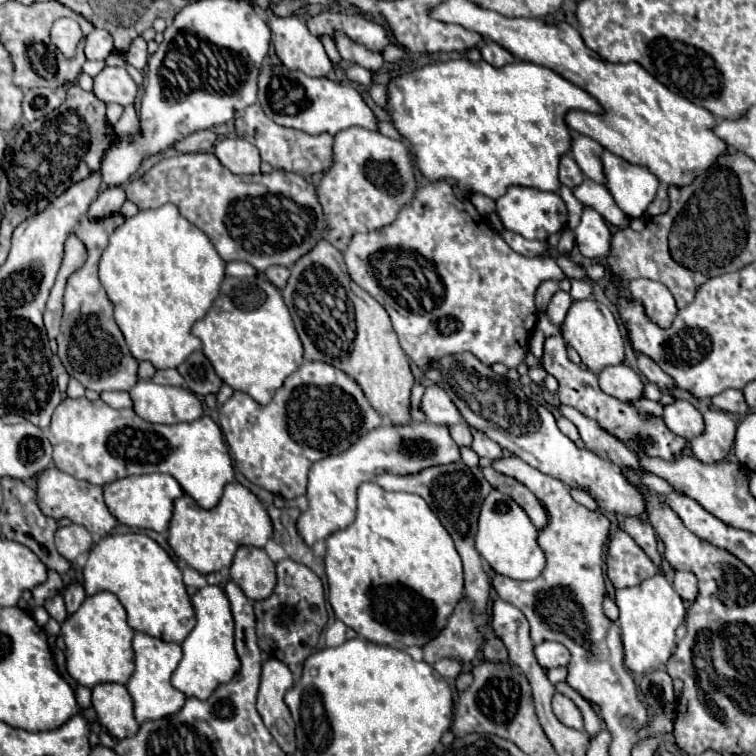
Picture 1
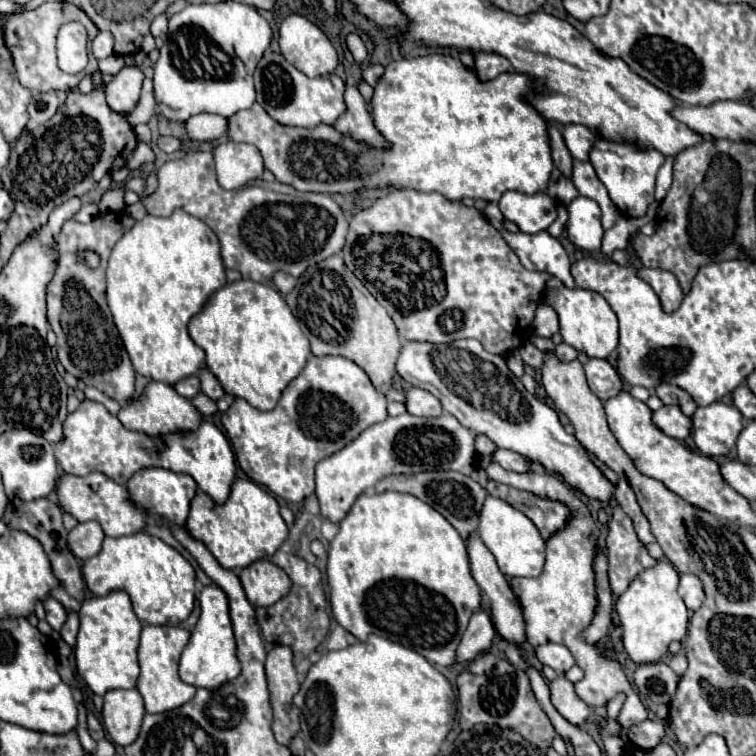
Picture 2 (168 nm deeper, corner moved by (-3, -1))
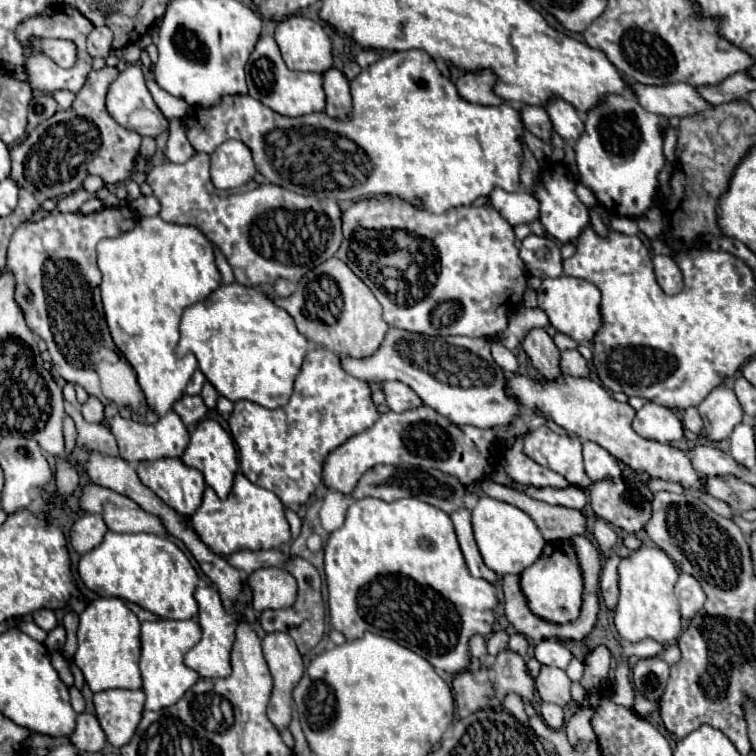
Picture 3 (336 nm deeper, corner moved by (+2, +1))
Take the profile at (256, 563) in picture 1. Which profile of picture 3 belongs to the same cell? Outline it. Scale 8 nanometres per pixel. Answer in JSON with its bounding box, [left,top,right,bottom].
[248,568,298,612]

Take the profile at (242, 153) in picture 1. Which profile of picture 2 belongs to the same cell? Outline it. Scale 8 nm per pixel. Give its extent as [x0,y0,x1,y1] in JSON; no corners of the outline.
[213,140,263,190]

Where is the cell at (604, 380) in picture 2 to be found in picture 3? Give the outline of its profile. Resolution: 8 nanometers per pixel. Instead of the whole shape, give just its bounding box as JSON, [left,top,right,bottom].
[560,350,590,376]

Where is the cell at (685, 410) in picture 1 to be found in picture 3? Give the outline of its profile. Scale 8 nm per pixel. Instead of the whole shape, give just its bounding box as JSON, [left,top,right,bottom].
[632,402,684,444]

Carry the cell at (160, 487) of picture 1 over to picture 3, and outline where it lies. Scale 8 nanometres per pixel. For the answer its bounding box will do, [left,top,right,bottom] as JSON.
[136,458,206,516]

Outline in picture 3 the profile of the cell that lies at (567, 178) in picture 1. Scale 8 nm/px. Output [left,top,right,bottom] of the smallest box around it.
[518,106,552,142]

